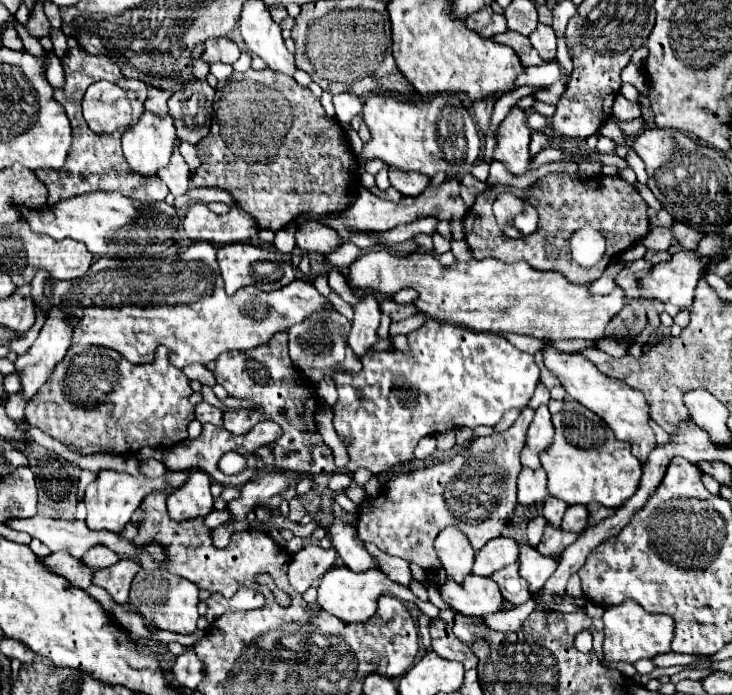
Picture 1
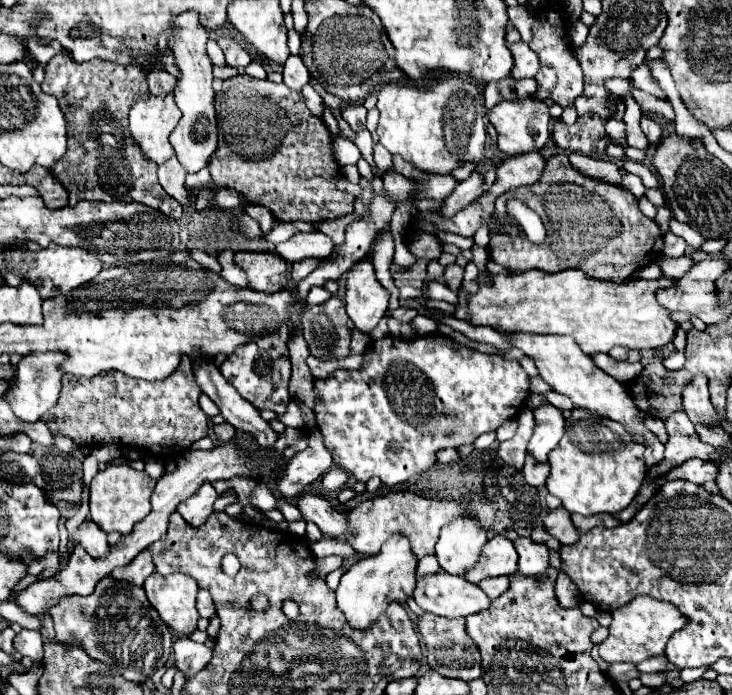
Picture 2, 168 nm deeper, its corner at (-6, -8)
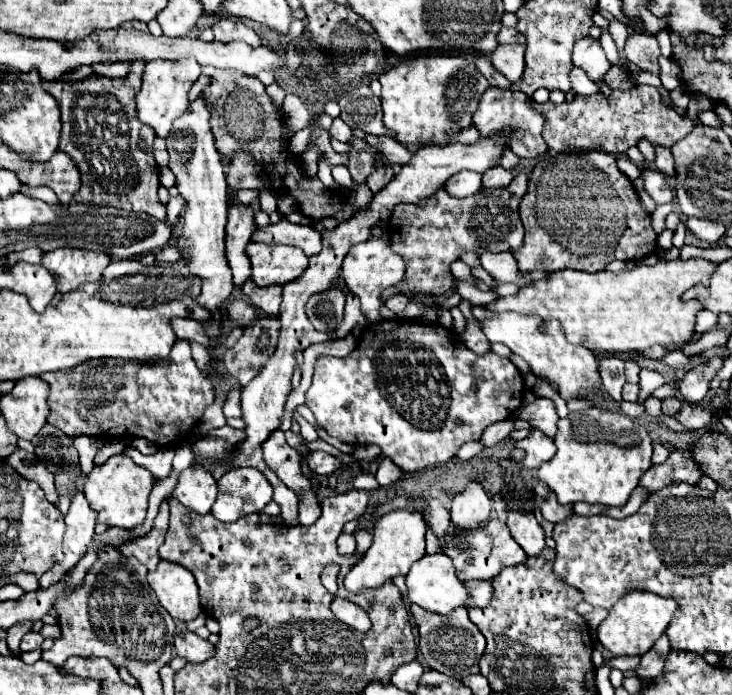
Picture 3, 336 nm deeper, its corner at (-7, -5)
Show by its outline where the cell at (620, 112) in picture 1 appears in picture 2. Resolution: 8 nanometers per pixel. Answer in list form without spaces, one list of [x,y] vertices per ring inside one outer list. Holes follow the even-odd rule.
[[[645,116],[641,118],[641,130],[645,132],[651,144],[657,144],[661,140],[661,126],[655,124],[651,118],[645,118]]]

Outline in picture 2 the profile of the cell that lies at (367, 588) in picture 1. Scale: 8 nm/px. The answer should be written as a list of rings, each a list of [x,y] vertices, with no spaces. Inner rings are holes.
[[[399,534],[391,536],[391,540],[387,540],[383,544],[381,554],[367,556],[363,560],[355,562],[341,576],[341,584],[335,590],[337,608],[345,614],[351,628],[367,630],[387,610],[389,602],[405,604],[407,598],[411,598],[413,590],[415,590],[415,566],[417,566],[417,558],[409,550],[407,538],[401,538]]]

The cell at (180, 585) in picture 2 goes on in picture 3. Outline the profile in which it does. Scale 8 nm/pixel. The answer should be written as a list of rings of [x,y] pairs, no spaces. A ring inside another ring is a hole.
[[[162,559],[156,571],[148,573],[148,581],[172,619],[192,621],[202,613],[196,579],[182,565]]]

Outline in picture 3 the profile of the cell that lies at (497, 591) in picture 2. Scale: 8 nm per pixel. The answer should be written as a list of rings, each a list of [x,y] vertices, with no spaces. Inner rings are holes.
[[[468,581],[464,583],[468,589],[468,607],[486,607],[492,599],[492,585],[490,581]]]

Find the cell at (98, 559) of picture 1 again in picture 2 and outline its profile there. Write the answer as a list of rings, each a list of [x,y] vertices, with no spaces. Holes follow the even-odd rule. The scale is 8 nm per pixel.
[[[81,524],[77,534],[73,536],[73,542],[79,542],[87,550],[87,554],[93,558],[101,558],[109,552],[107,534],[103,534],[99,530],[99,526],[93,526],[93,524],[89,524],[89,526]]]

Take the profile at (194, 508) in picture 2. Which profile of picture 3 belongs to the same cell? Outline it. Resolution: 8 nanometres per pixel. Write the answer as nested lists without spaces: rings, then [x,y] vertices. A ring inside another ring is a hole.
[[[190,465],[180,473],[172,497],[176,497],[186,509],[204,515],[212,509],[216,493],[216,481],[212,473],[200,465]]]

